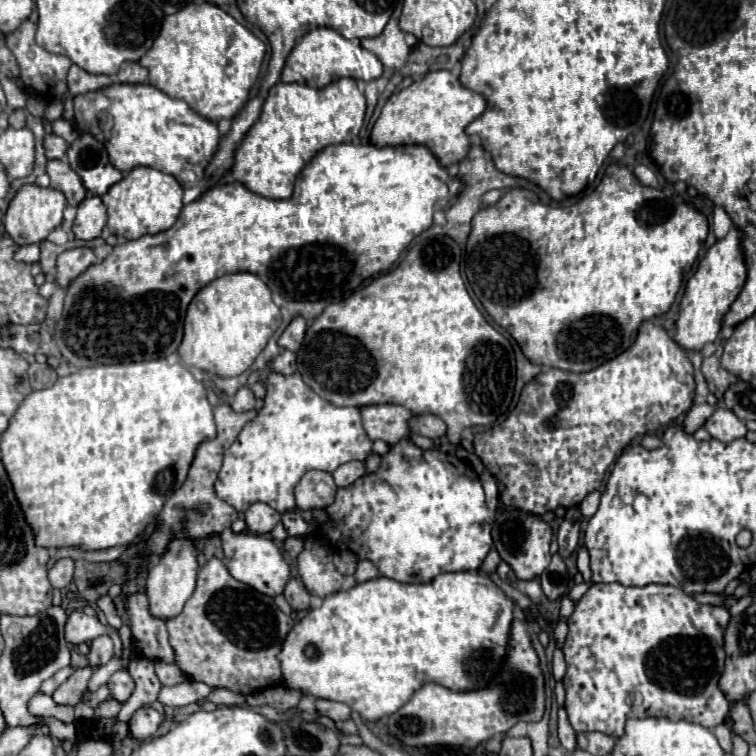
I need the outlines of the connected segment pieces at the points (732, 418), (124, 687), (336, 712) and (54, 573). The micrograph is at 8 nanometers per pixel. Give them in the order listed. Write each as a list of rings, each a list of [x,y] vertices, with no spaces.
[[[718,408],[710,418],[708,422],[704,424],[704,428],[712,434],[712,438],[724,442],[724,444],[730,444],[732,440],[738,440],[738,438],[744,438],[746,436],[746,424],[728,408]]]
[[[118,670],[116,674],[112,674],[110,682],[108,682],[108,688],[110,688],[110,696],[120,700],[120,702],[126,702],[134,690],[134,680],[130,678],[128,672],[124,670]]]
[[[314,698],[316,710],[328,718],[332,718],[334,722],[338,720],[348,720],[350,718],[350,708],[342,702],[332,702],[332,700],[322,700],[322,698]]]
[[[60,558],[48,570],[48,580],[50,580],[52,588],[64,590],[72,582],[72,574],[74,574],[74,560],[72,558]]]

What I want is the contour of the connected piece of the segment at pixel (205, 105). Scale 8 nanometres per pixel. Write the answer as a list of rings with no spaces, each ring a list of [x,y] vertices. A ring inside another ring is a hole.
[[[208,2],[186,4],[180,12],[166,16],[160,28],[158,38],[154,40],[152,48],[140,58],[140,64],[150,72],[150,84],[160,88],[172,98],[184,100],[196,114],[218,122],[218,120],[232,120],[248,100],[250,88],[258,78],[260,64],[264,60],[266,46],[258,40],[248,28],[236,22],[230,14],[214,4]]]

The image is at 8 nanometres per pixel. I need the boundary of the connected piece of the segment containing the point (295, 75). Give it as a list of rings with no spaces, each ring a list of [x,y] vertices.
[[[316,28],[316,30],[308,32],[292,48],[292,52],[286,58],[286,66],[282,70],[280,80],[282,82],[298,82],[298,84],[316,84],[316,88],[322,88],[322,86],[328,86],[332,80],[338,80],[344,76],[364,80],[364,82],[380,78],[382,76],[380,60],[376,60],[376,56],[372,56],[372,52],[368,52],[360,44],[340,36],[336,30]]]

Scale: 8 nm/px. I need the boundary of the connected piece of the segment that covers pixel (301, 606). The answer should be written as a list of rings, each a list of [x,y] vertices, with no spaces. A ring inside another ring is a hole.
[[[290,580],[290,582],[286,584],[284,598],[286,598],[288,604],[292,606],[292,610],[308,610],[308,608],[310,608],[310,594],[308,594],[308,590],[304,588],[304,584],[298,582],[298,580]]]

